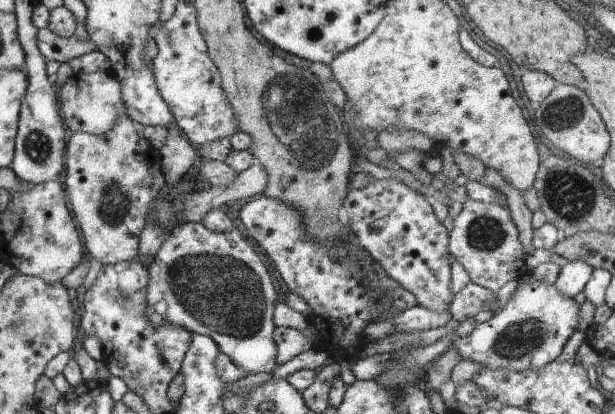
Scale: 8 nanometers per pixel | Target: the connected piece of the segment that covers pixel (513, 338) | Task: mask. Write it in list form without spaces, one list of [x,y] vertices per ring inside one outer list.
[[[531,277],[518,285],[503,309],[496,312],[489,321],[478,323],[467,337],[459,337],[457,333],[452,334],[451,346],[457,349],[461,358],[477,362],[483,368],[510,369],[516,372],[539,369],[555,361],[564,351],[565,344],[577,332],[579,313],[580,307],[574,298],[565,297],[555,285]]]

